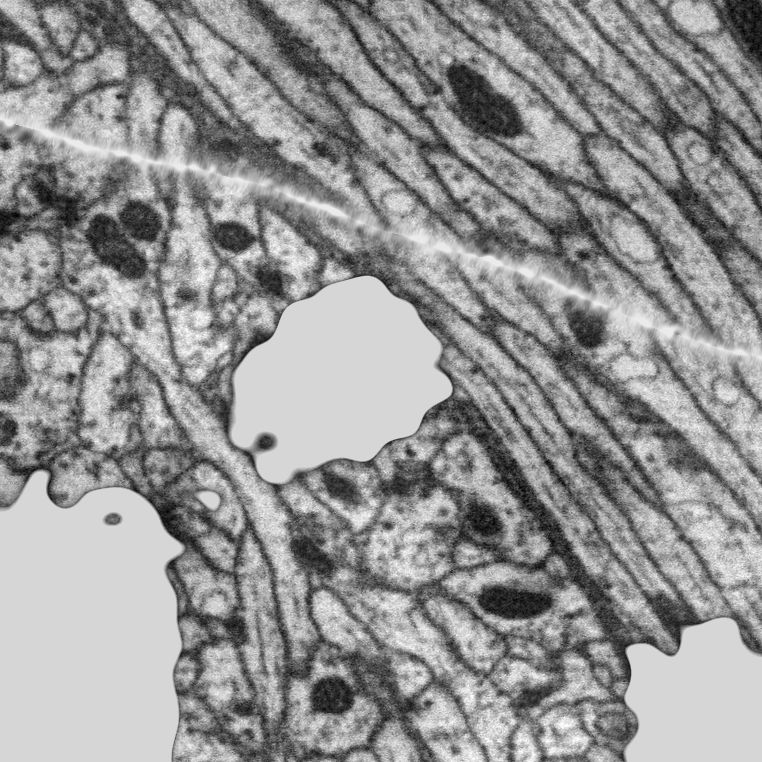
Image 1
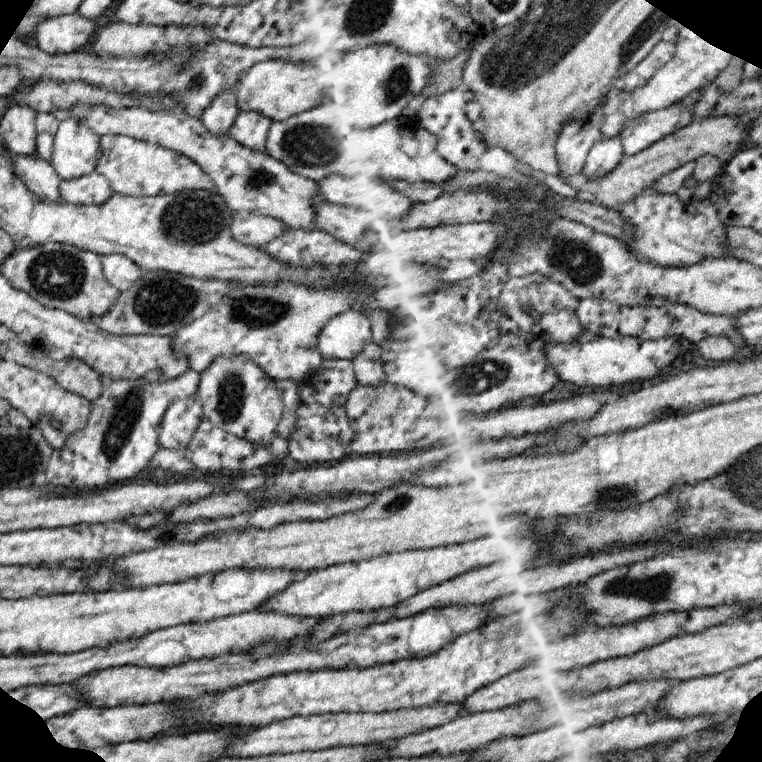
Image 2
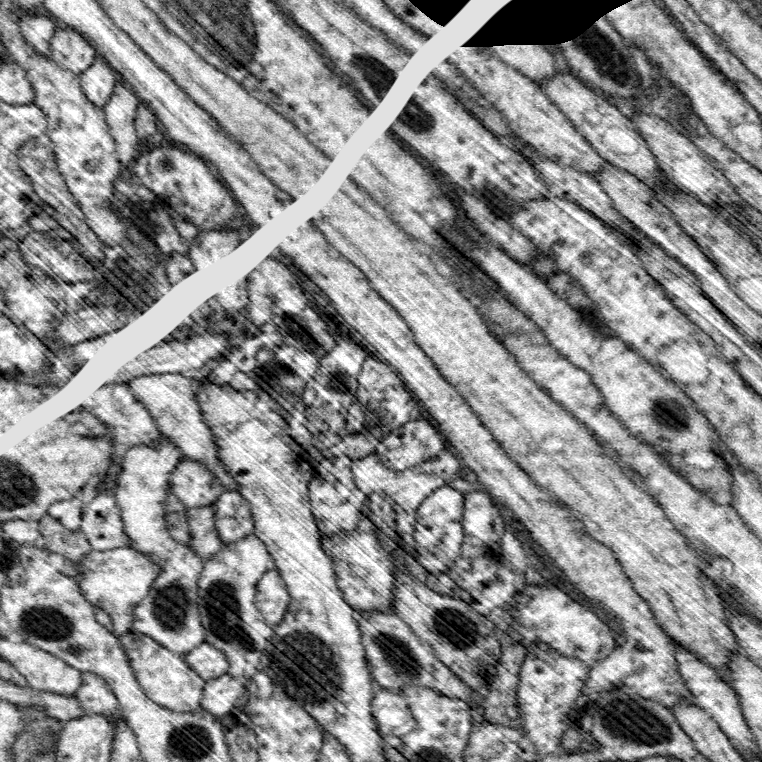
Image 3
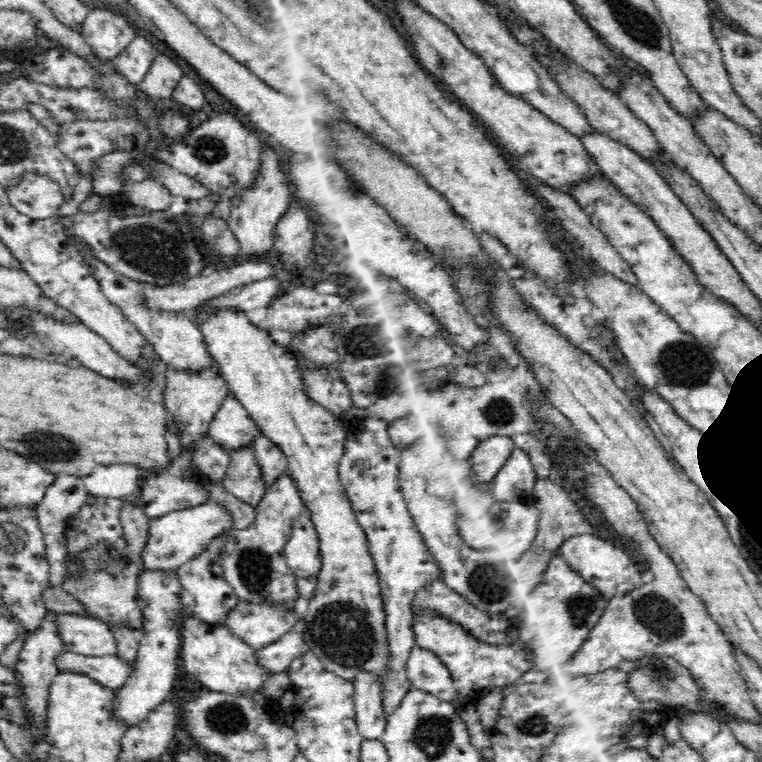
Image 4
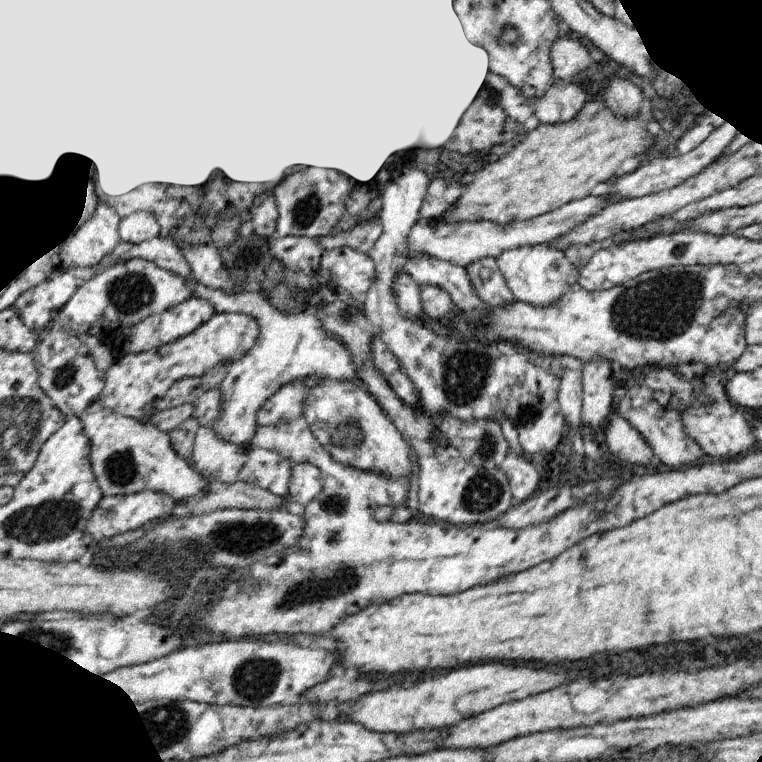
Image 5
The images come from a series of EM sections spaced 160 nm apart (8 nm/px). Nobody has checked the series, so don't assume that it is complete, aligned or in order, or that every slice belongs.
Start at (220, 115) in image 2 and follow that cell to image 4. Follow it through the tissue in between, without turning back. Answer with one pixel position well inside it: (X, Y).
(276, 659)

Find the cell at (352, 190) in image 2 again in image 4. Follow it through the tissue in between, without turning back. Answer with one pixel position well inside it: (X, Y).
(244, 479)

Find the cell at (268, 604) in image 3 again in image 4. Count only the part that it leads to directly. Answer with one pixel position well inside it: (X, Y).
(302, 552)

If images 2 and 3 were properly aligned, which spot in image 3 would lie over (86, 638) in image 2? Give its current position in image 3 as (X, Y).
(735, 550)

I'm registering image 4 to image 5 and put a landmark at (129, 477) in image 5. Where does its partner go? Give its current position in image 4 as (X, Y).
(581, 581)

